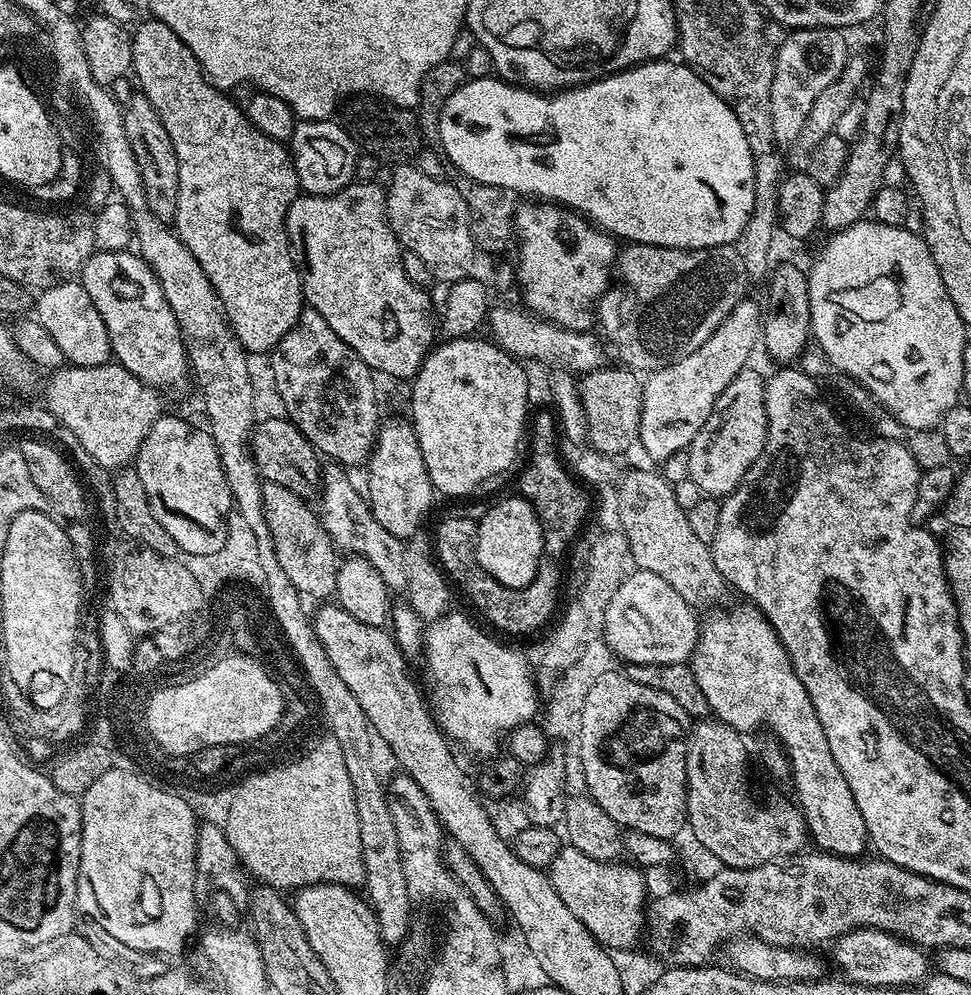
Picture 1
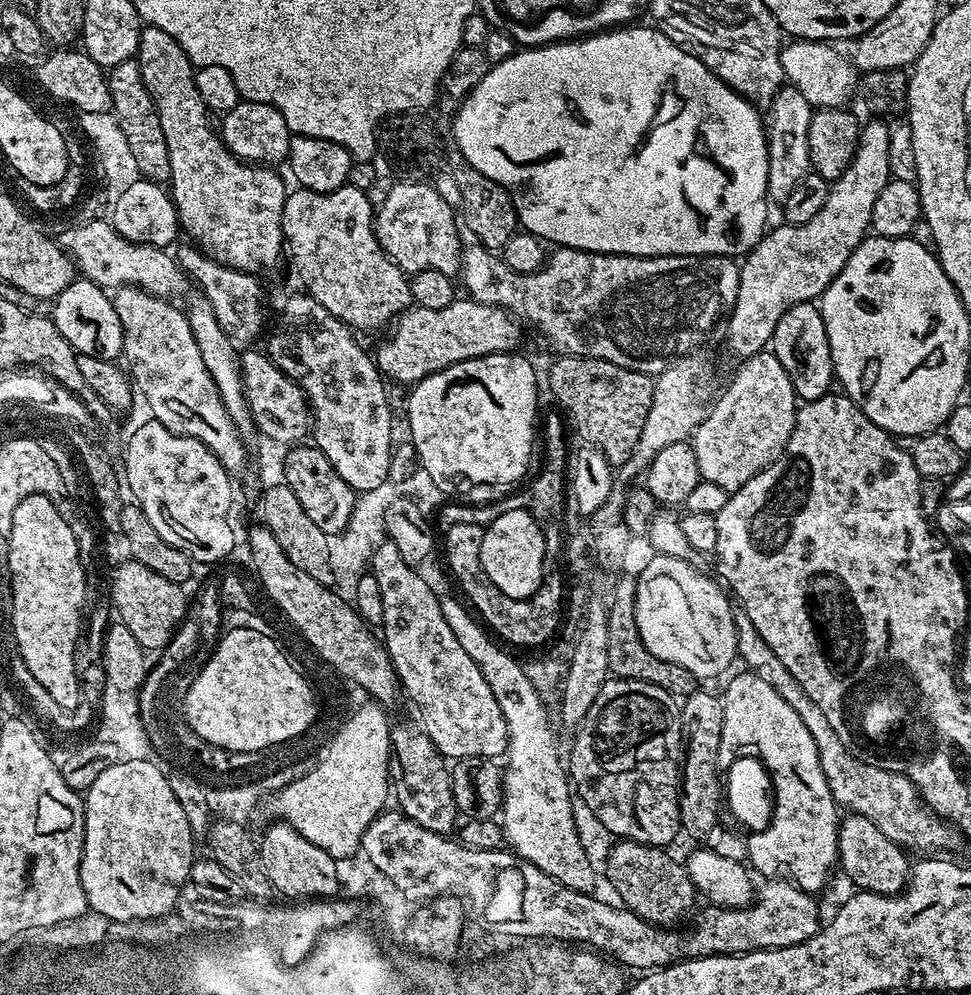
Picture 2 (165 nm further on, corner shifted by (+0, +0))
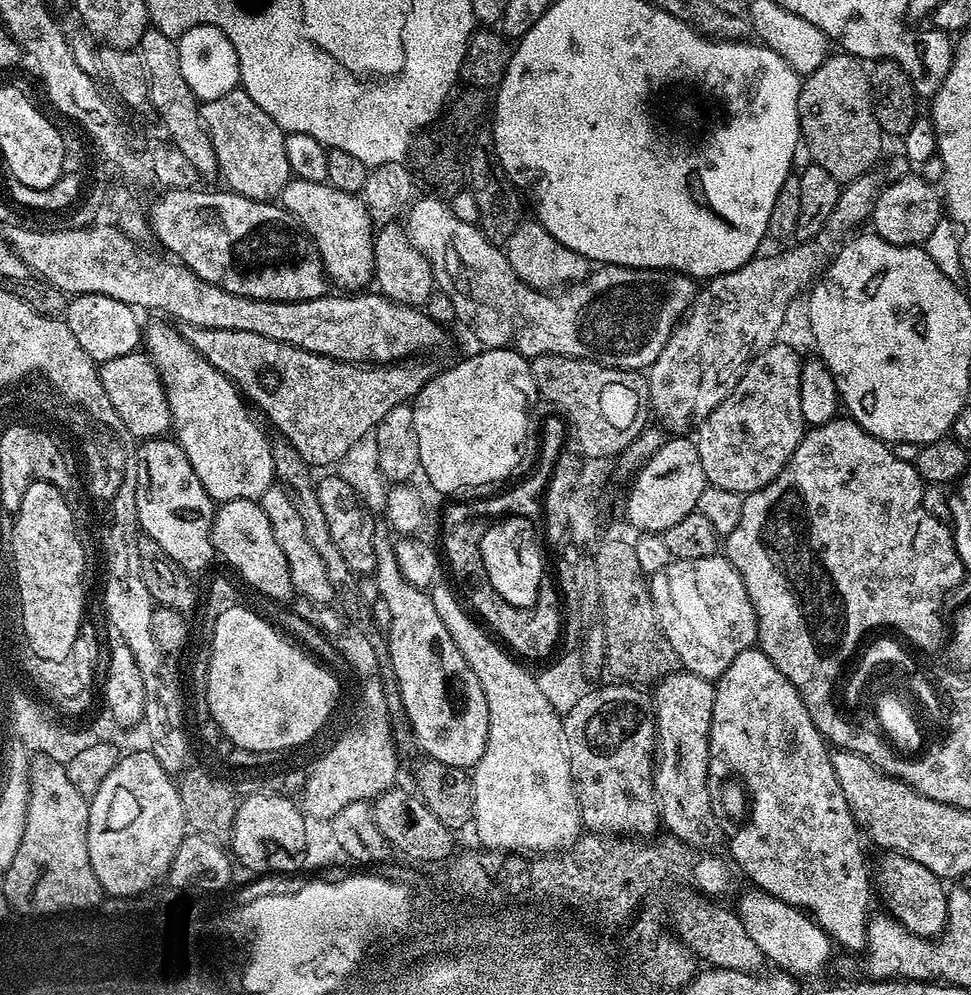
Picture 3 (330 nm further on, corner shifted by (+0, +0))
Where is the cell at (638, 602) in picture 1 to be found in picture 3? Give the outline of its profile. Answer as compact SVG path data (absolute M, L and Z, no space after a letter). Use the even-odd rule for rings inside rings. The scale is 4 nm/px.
M727 556L669 559L668 565L651 577L650 587L662 630L687 671L715 681L738 654L757 643L756 611Z

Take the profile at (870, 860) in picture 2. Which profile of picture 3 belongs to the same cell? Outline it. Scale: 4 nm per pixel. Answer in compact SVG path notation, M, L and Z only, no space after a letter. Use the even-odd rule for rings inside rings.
M885 851L881 856L884 857L877 862L876 868L874 864L874 884L878 896L888 903L887 911L892 919L916 936L939 937L948 924L948 892L945 881L926 870L922 862L914 862L908 856L890 851Z

